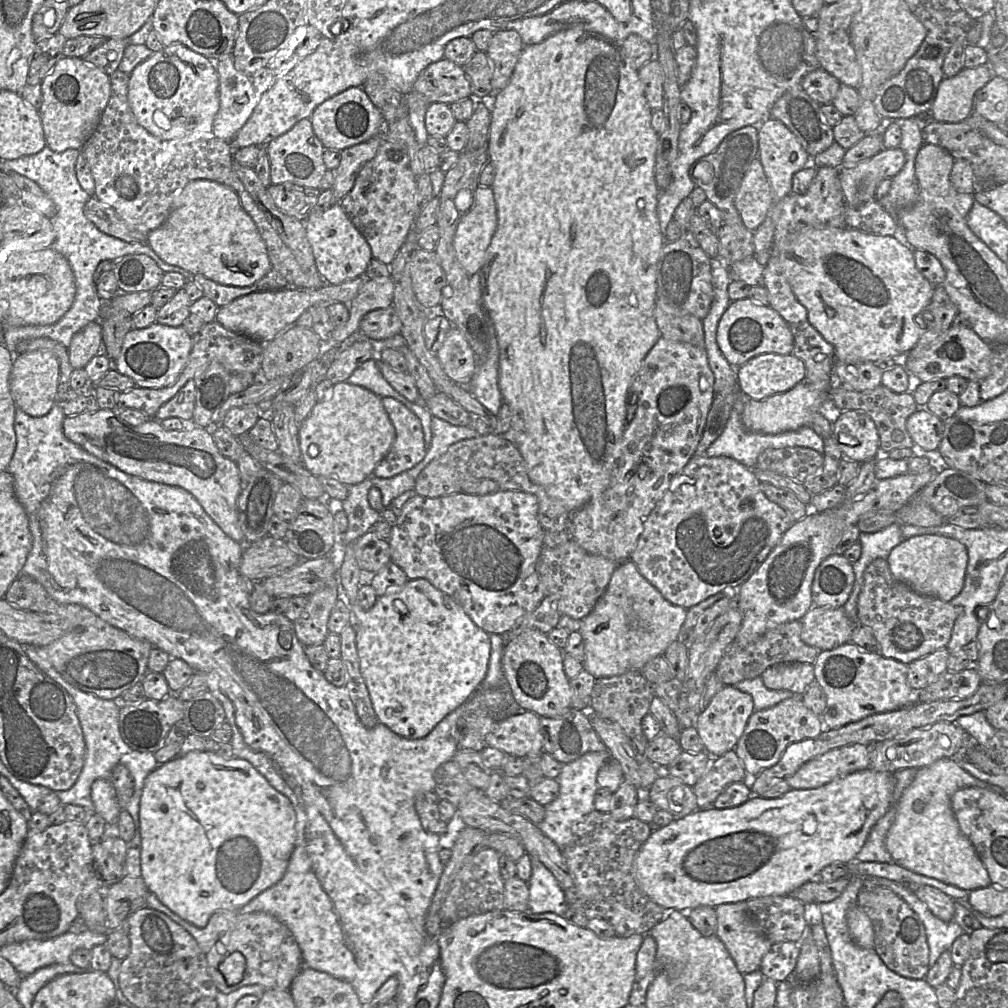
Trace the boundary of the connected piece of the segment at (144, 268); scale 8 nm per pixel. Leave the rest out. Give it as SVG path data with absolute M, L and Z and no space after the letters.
M128 254L113 261L119 292L153 291L161 286L163 271L145 254Z

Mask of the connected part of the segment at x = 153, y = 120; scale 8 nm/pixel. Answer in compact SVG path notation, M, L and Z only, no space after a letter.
M183 44L164 47L130 74L128 102L137 123L159 140L182 139L193 133L211 134L220 108L215 62Z

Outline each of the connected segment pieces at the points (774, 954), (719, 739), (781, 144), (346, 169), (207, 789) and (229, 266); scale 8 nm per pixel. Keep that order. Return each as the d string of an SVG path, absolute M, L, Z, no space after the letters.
M797 942L772 943L771 948L761 960L759 970L764 977L777 983L789 979L794 973L799 952L800 946Z
M725 685L697 715L694 723L704 750L712 757L720 757L734 749L753 712L754 703L750 694L740 691L734 685Z
M773 118L759 125L758 158L772 189L773 205L792 193L793 175L806 168L813 159L803 149L795 135L782 122Z
M383 132L370 140L340 151L340 163L334 170L334 198L340 201L353 187L360 168L371 160L383 140Z
M194 751L159 765L144 782L140 800L141 878L148 890L173 913L198 928L208 923L216 911L240 909L261 892L277 883L284 875L296 842L296 814L290 800L273 788L251 763L244 759L224 759L213 752Z
M194 180L186 184L173 199L171 208L164 222L157 229L149 232L146 235L146 243L154 251L154 253L165 263L178 266L190 272L192 275L202 274L206 278L223 285L235 285L235 286L251 285L257 280L259 280L261 277L263 277L264 274L270 268L272 268L266 246L260 234L258 233L254 222L252 221L250 216L246 213L246 211L243 209L238 196L229 187L209 180Z

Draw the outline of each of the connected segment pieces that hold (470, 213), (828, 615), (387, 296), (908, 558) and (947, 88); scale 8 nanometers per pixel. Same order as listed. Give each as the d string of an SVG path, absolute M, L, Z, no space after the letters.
M478 186L473 192L473 205L461 213L453 239L456 258L469 276L479 272L486 251L497 228L497 210L491 187Z
M813 606L800 620L801 639L819 651L832 650L850 642L855 625L843 607Z
M366 279L356 296L348 305L349 317L342 326L335 327L332 343L342 343L352 334L359 332L361 319L370 311L392 305L394 285L387 279Z
M916 535L905 539L892 549L887 562L895 579L906 584L915 592L950 602L963 589L968 552L958 540L938 535Z
M988 64L964 67L953 77L944 77L938 87L930 119L957 123L973 112L974 96L993 77Z

